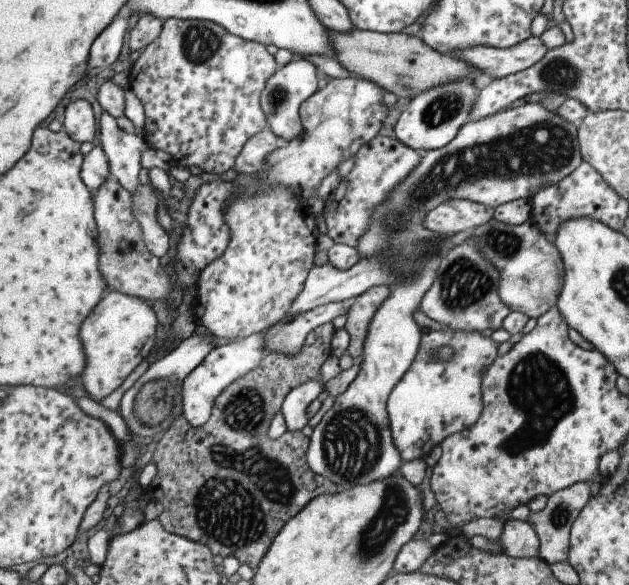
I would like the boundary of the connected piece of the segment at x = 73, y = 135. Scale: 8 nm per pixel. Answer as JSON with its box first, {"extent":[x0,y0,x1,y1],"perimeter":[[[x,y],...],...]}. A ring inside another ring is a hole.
{"extent":[62,100,95,144],"perimeter":[[[85,100],[71,102],[63,112],[62,130],[71,140],[81,144],[92,142],[95,136],[95,118],[92,105]]]}

